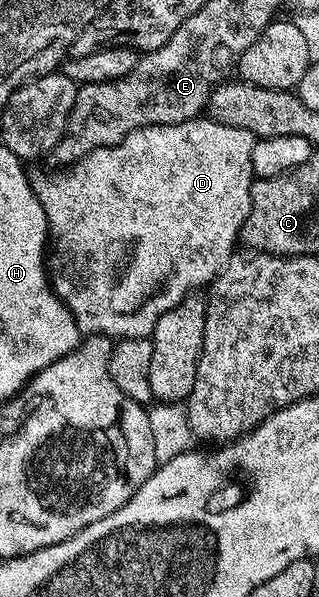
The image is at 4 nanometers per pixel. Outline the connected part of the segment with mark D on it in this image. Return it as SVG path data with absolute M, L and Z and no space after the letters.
M201 116L186 120L182 124L138 128L130 132L130 136L126 136L118 145L98 148L77 160L73 166L63 172L52 172L56 173L52 175L40 174L37 178L35 175L31 179L32 190L38 196L48 221L50 239L50 253L46 258L48 281L52 283L52 290L74 316L81 335L107 334L113 340L149 337L160 317L170 312L170 308L178 305L187 294L199 291L215 282L237 249L240 229L243 228L246 216L250 212L252 203L250 192L254 181L252 157L256 140L256 135L246 132L246 128L230 128L221 122L212 121L207 116Z

